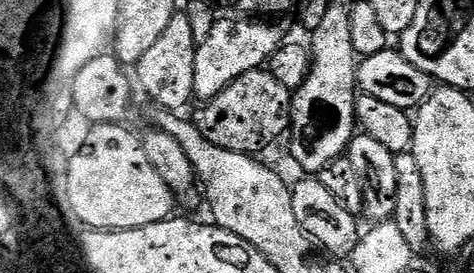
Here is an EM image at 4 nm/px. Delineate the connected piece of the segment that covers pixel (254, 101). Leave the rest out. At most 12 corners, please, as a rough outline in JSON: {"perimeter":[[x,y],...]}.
{"perimeter":[[261,67],[201,104],[215,146],[256,155],[287,134],[293,90]]}

